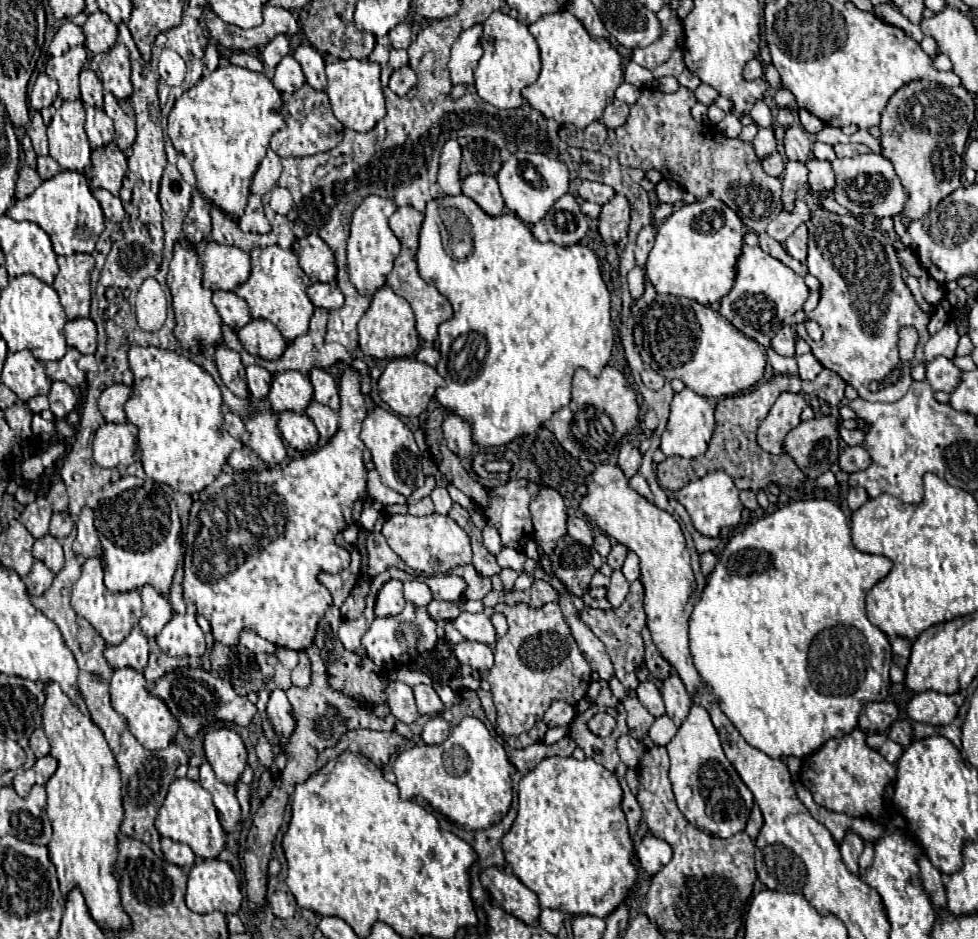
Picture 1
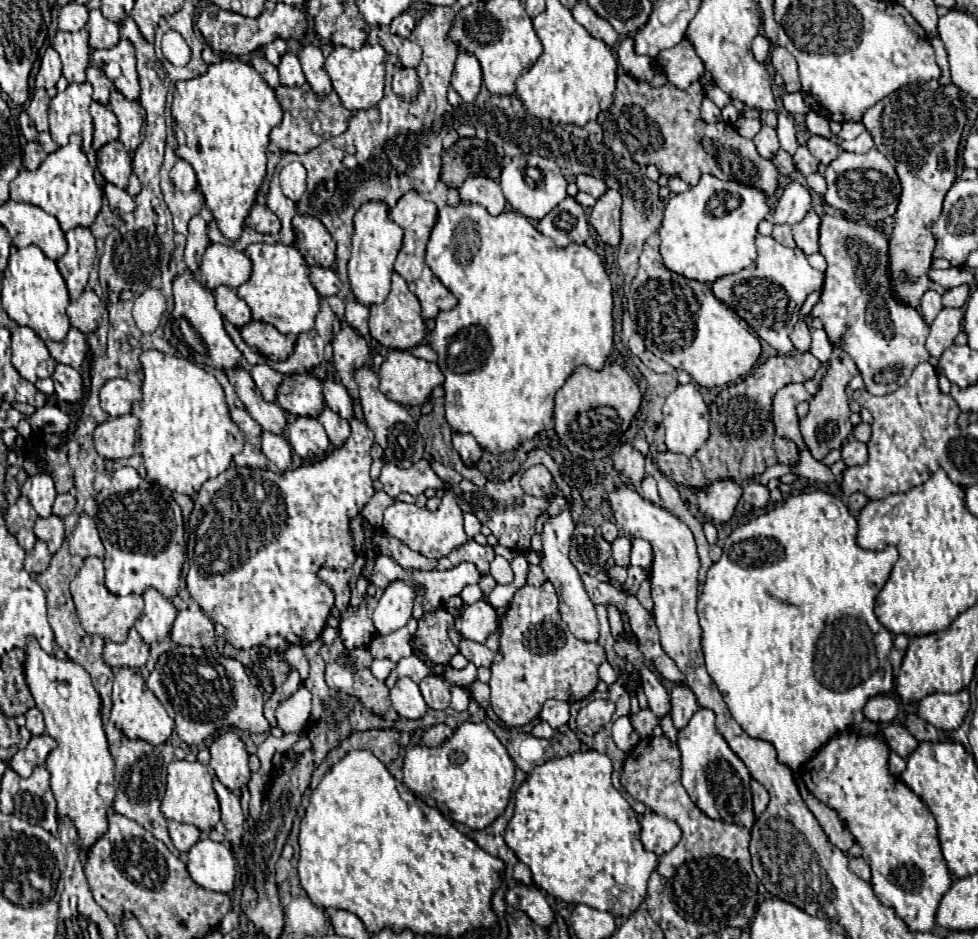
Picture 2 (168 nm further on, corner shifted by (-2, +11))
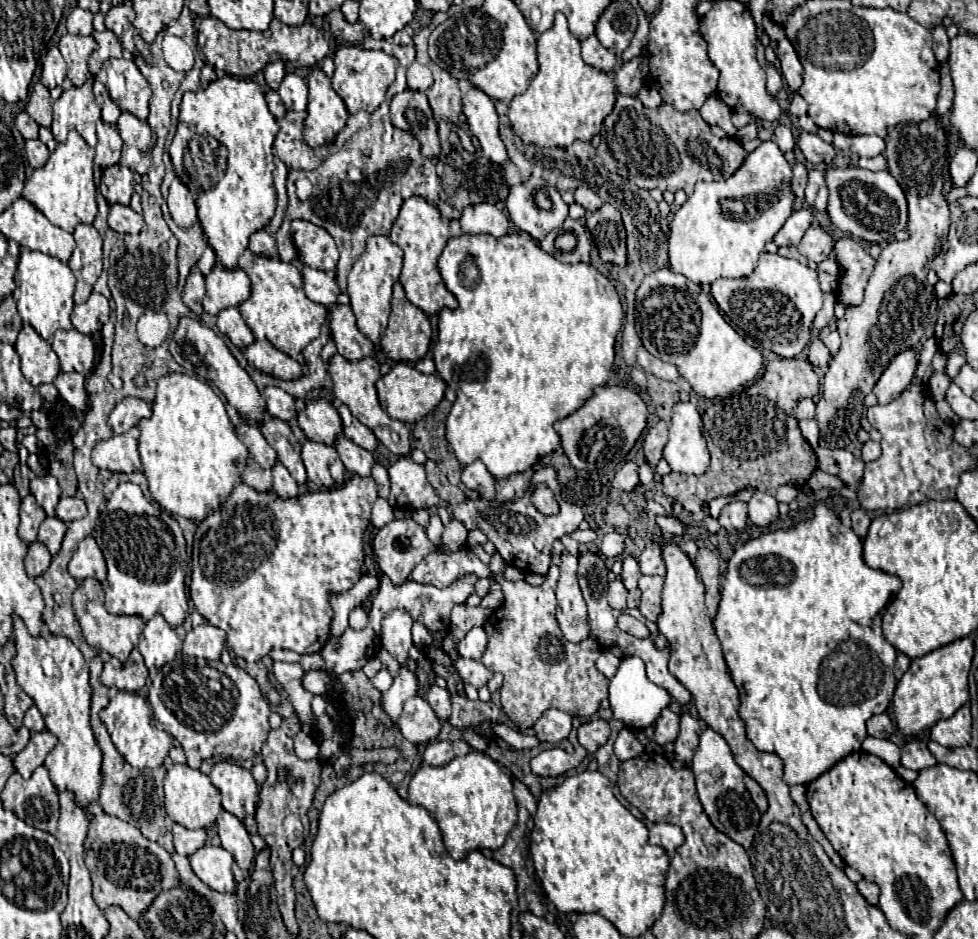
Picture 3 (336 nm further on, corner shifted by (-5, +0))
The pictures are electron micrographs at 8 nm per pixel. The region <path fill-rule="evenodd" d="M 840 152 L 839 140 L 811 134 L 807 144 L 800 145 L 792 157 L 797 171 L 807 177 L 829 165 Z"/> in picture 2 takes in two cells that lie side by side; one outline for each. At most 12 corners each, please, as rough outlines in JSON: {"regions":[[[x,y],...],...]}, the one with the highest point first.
{"regions":[[[813,135],[807,148],[821,168],[841,152],[839,140]],[[800,145],[792,157],[803,177],[822,169],[807,145]]]}

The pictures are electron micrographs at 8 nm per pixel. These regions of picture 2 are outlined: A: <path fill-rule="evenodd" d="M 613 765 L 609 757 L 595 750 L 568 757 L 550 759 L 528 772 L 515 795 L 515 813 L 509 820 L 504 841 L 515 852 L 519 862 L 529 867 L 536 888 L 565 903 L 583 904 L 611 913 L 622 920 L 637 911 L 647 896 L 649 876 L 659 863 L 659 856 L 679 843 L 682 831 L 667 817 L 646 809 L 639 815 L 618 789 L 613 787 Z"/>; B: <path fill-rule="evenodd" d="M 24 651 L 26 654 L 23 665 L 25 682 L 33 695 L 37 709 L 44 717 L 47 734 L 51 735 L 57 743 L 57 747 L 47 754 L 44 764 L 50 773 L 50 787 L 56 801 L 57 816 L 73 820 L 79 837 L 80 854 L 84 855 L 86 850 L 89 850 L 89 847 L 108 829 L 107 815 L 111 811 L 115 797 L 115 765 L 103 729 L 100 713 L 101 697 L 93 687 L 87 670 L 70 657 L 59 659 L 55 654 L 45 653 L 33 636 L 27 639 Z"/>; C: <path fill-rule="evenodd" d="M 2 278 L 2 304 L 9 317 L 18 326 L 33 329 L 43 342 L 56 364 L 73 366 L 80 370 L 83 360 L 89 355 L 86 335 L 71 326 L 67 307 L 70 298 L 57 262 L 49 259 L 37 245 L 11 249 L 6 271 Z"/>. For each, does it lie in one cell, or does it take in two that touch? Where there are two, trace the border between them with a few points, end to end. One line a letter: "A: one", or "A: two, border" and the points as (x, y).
A: two, border (639, 815), (640, 840), (645, 847), (652, 850), (658, 856)
B: one
C: two, border (72, 326), (61, 340), (48, 340), (46, 342)

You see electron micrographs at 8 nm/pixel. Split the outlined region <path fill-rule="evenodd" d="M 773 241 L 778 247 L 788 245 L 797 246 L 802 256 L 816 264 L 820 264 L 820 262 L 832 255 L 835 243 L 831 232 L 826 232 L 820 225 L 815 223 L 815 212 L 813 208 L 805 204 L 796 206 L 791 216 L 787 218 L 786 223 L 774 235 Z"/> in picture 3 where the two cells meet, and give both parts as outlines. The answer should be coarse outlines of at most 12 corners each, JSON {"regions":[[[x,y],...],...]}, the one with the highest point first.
{"regions":[[[796,206],[774,235],[778,247],[797,246],[815,223],[813,208]],[[816,223],[797,244],[820,264],[833,253],[834,238]]]}

